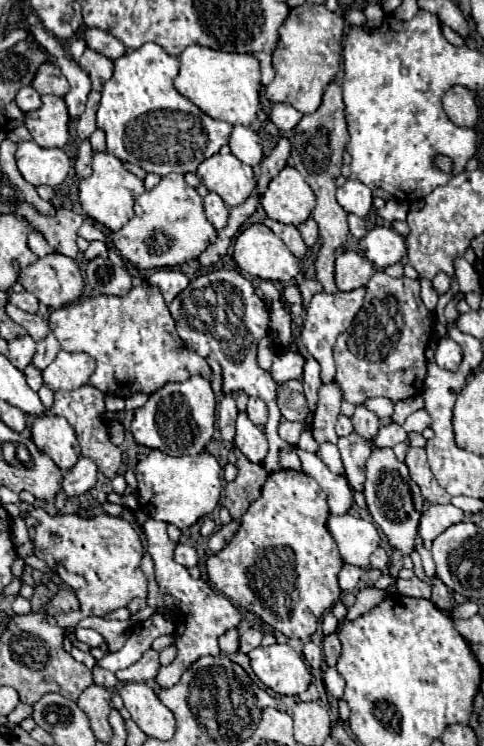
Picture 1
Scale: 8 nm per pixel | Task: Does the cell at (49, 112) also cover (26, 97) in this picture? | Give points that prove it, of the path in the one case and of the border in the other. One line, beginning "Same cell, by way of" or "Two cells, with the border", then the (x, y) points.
Two cells, with the border (26, 113), (32, 112), (33, 110), (38, 110), (41, 106), (43, 106), (41, 95)

